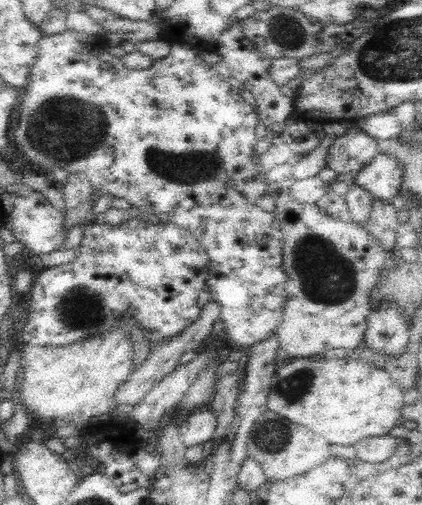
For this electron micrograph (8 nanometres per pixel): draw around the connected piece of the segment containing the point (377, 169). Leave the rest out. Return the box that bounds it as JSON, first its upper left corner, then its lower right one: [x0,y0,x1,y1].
[350,153,403,200]

